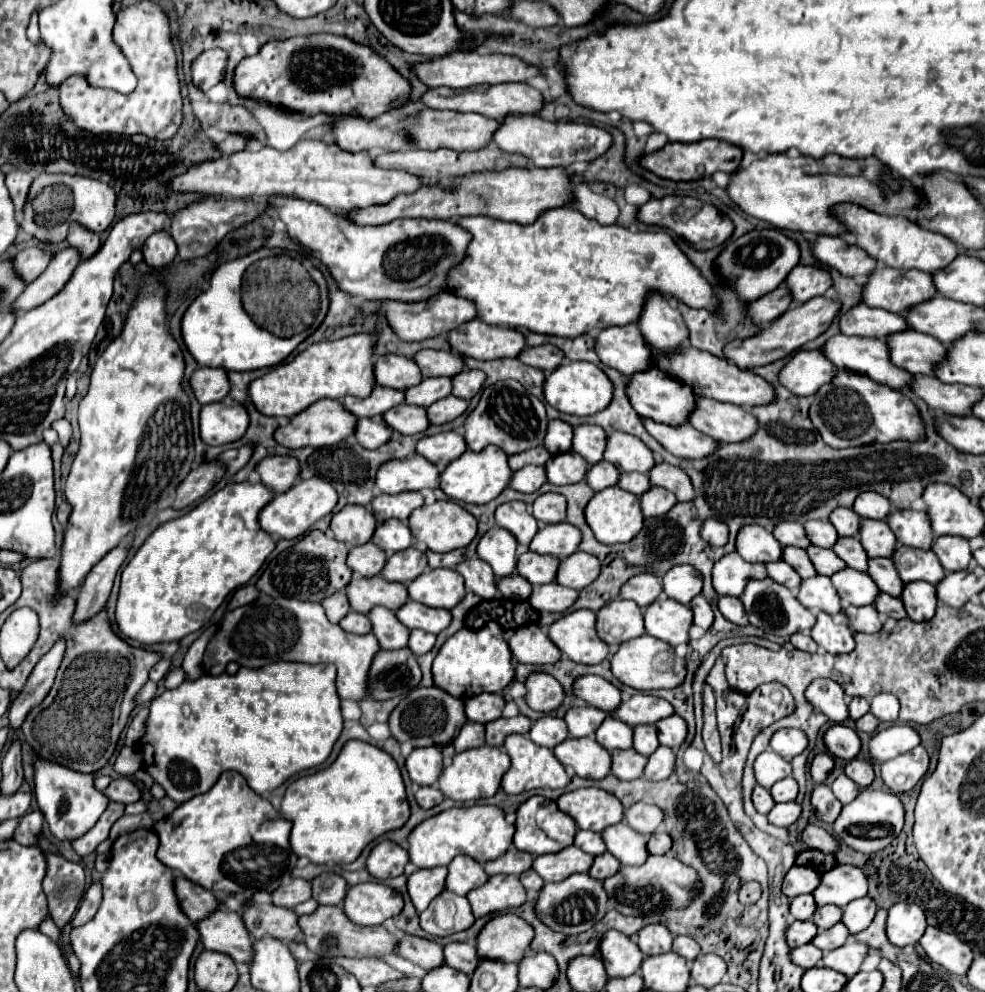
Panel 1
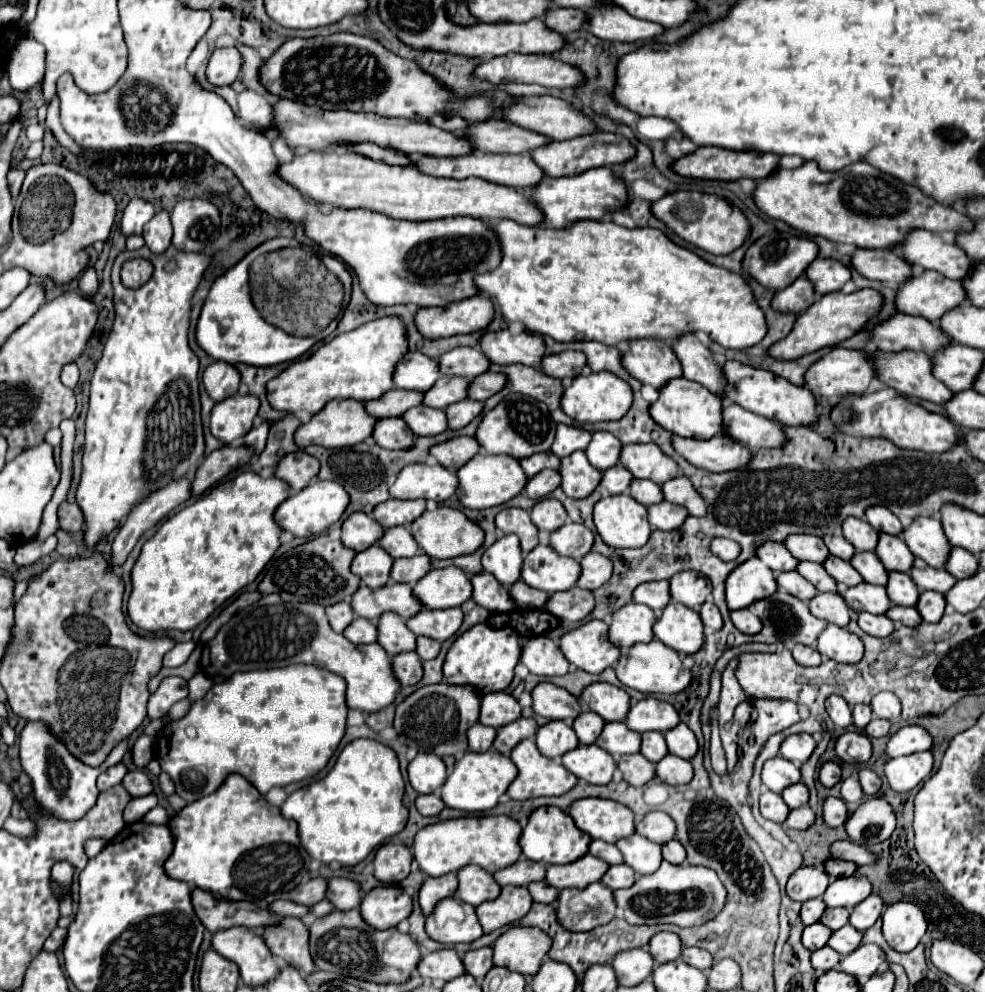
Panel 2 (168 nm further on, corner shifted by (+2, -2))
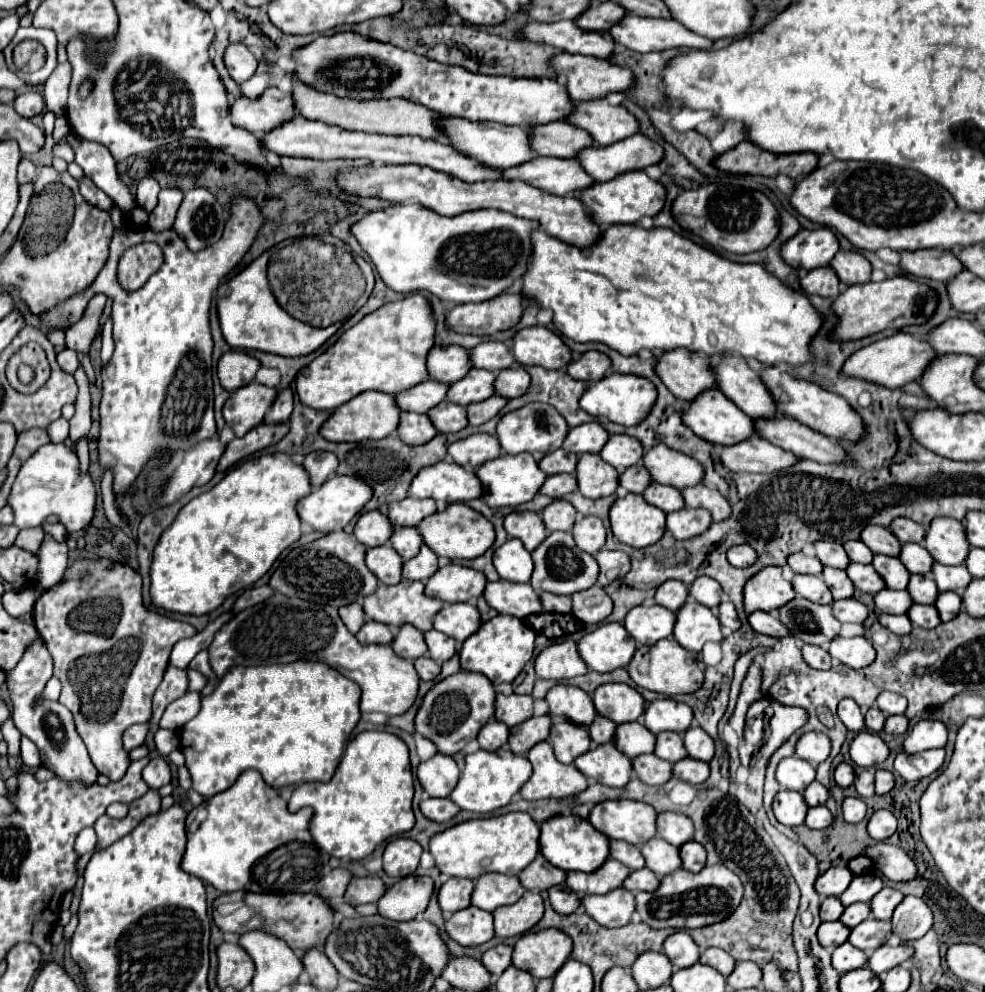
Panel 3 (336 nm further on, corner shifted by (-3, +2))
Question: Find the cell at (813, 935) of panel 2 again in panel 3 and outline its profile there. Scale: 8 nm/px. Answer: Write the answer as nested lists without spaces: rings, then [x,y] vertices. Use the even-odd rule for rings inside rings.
[[[840,921],[822,923],[820,929],[818,929],[818,941],[820,941],[820,945],[824,945],[824,947],[828,947],[828,949],[846,943],[848,935],[850,935],[850,927],[842,925]]]

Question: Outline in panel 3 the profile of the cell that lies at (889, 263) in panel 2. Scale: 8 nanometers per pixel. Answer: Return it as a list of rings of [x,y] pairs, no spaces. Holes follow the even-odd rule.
[[[918,249],[902,251],[900,267],[916,279],[940,279],[950,281],[966,267],[956,257],[956,253],[944,249]]]

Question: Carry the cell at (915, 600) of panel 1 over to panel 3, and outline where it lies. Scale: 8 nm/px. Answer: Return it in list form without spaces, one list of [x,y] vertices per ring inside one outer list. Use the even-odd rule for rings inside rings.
[[[940,593],[936,599],[936,609],[940,613],[940,619],[946,623],[954,619],[962,609],[962,597],[956,593]]]

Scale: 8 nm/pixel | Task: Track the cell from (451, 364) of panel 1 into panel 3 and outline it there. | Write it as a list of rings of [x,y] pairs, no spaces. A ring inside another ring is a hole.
[[[486,341],[486,343],[476,345],[470,351],[470,357],[472,357],[474,367],[488,369],[488,371],[494,371],[494,373],[500,373],[502,369],[516,365],[512,351],[500,341]]]

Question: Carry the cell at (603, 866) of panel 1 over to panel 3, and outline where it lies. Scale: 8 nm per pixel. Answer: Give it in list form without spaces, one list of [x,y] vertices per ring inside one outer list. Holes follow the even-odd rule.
[[[646,867],[640,871],[632,871],[632,877],[628,877],[628,881],[624,881],[624,889],[632,891],[632,893],[640,893],[640,891],[654,893],[658,887],[660,887],[660,879]]]

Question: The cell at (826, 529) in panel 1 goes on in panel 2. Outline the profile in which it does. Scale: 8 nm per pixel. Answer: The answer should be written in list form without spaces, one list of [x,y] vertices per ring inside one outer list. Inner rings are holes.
[[[823,535],[823,543],[827,545],[829,553],[835,557],[841,557],[849,561],[851,553],[855,553],[855,547],[845,539],[845,537],[835,537],[835,535]]]

